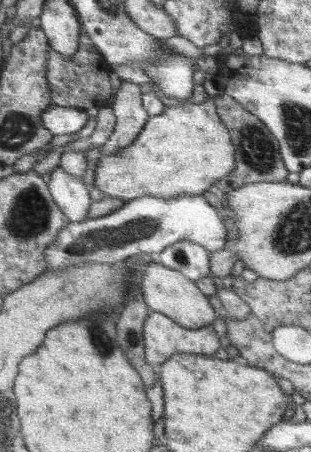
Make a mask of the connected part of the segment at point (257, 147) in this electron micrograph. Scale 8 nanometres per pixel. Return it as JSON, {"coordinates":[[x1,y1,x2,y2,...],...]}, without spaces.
{"coordinates":[[219,93,214,99,217,105,217,113,221,116,221,120,229,128,232,134,232,142,236,146,237,169,230,176,222,177,216,185,214,190,218,193,228,193,239,189,240,187,262,182,278,183,286,179,288,171,284,167,284,159,281,157,281,148,277,138,274,137,273,132,261,120,261,118,254,116,249,110,237,102,233,97,224,93]]}

